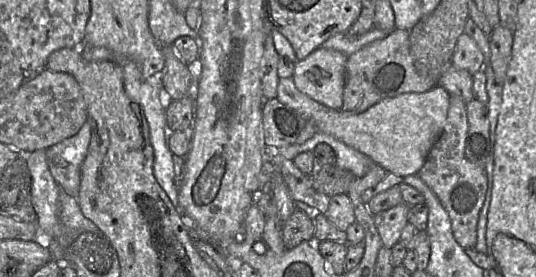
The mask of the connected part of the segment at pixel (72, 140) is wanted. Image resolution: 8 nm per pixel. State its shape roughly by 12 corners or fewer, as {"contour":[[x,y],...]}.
{"contour":[[87,121],[78,133],[47,149],[50,172],[77,198],[80,168],[91,139]]}

